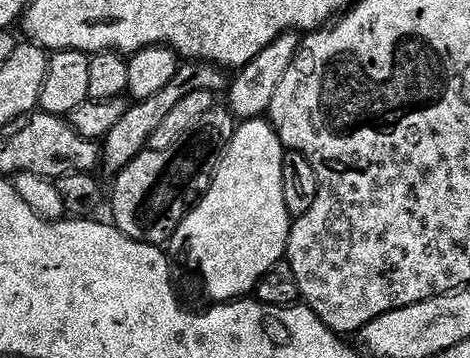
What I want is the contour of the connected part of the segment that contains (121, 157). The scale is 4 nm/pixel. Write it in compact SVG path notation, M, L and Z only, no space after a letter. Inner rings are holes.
M202 62L180 63L177 74L173 74L173 79L162 88L160 93L132 103L126 114L121 117L121 122L117 122L117 126L113 126L113 130L109 130L106 140L101 144L102 171L107 171L108 177L114 178L125 170L125 166L129 166L129 162L133 162L133 158L148 151L153 131L161 126L162 120L173 110L174 106L177 106L178 102L181 102L181 98L198 92L223 94L226 93L228 87L229 76L224 69Z

